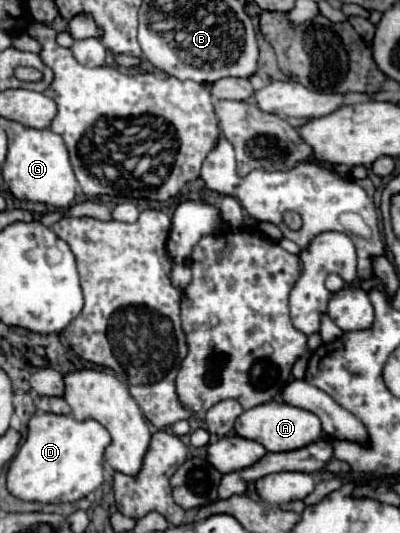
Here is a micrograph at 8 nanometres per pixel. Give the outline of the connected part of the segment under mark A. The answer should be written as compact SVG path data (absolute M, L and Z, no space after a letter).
M266 402L260 404L256 410L244 410L242 416L238 416L234 430L238 436L260 442L268 452L288 452L288 450L298 450L304 448L318 438L322 438L322 424L318 416L312 412L306 412L302 408L290 406L290 404L280 404L280 402Z

